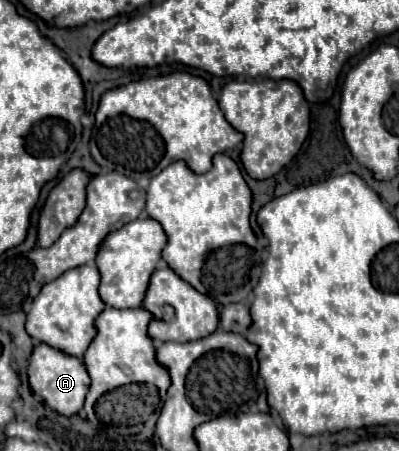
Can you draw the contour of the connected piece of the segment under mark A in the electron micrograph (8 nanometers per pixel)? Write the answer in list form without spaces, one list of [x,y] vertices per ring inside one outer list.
[[[47,343],[35,345],[35,351],[31,355],[31,365],[29,365],[29,385],[35,395],[43,397],[47,407],[51,407],[53,411],[67,415],[67,417],[79,413],[79,409],[85,403],[89,383],[91,383],[91,379],[87,375],[87,369],[83,367],[81,357],[67,355]]]

